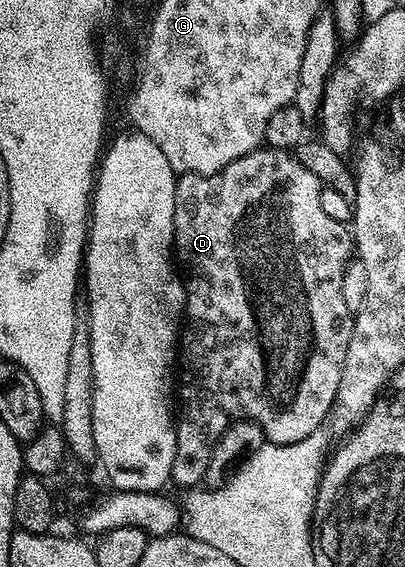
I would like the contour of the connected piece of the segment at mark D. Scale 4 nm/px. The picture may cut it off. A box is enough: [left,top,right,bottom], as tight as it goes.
[169,148,355,485]

